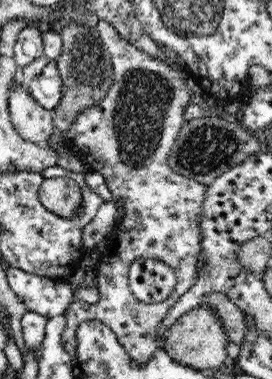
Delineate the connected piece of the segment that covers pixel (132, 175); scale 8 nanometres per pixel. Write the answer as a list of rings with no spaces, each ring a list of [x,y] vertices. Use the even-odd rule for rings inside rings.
[[[98,20],[95,27],[112,59],[113,83],[99,103],[77,115],[63,138],[79,160],[104,176],[111,193],[123,199],[125,209],[108,238],[110,246],[95,269],[99,301],[95,304],[81,300],[70,303],[61,342],[70,355],[75,356],[77,329],[81,323],[100,321],[113,330],[134,363],[147,363],[153,357],[153,351],[163,348],[165,343],[165,337],[159,338],[153,333],[157,333],[161,321],[177,300],[190,291],[197,276],[195,265],[202,238],[198,225],[207,187],[174,173],[168,165],[169,153],[179,138],[181,127],[187,122],[184,111],[192,102],[193,91],[187,88],[181,70],[137,49],[123,39],[111,23]],[[138,257],[163,261],[173,268],[177,284],[165,301],[139,301],[128,288],[128,269]]]

